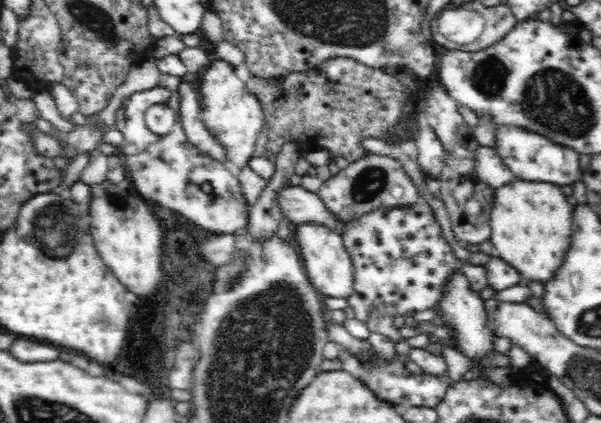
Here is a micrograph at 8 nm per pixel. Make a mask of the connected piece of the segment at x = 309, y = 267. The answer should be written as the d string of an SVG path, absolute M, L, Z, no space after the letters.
M316 221L293 224L292 242L297 247L306 276L322 297L348 298L353 290L351 282L351 260L343 249L342 235L332 227Z

